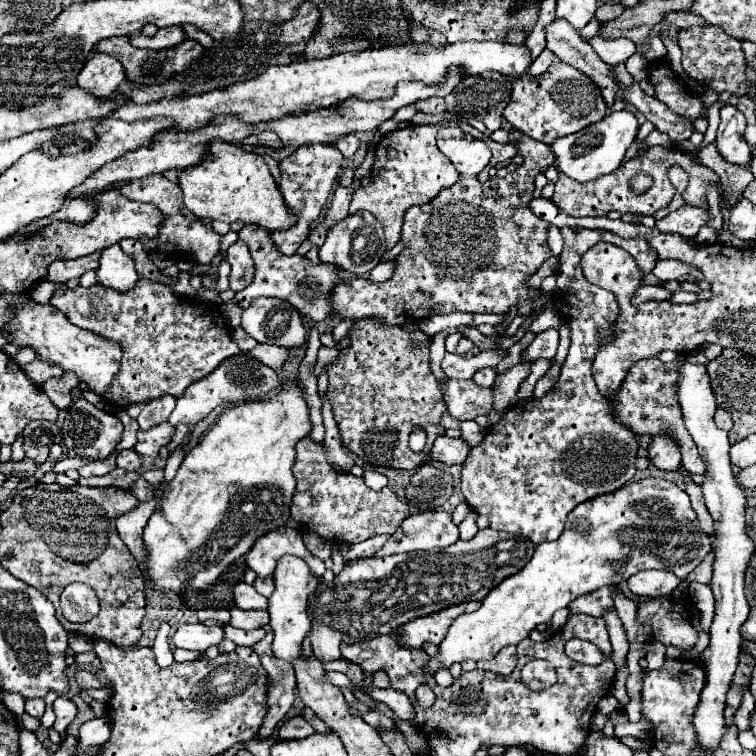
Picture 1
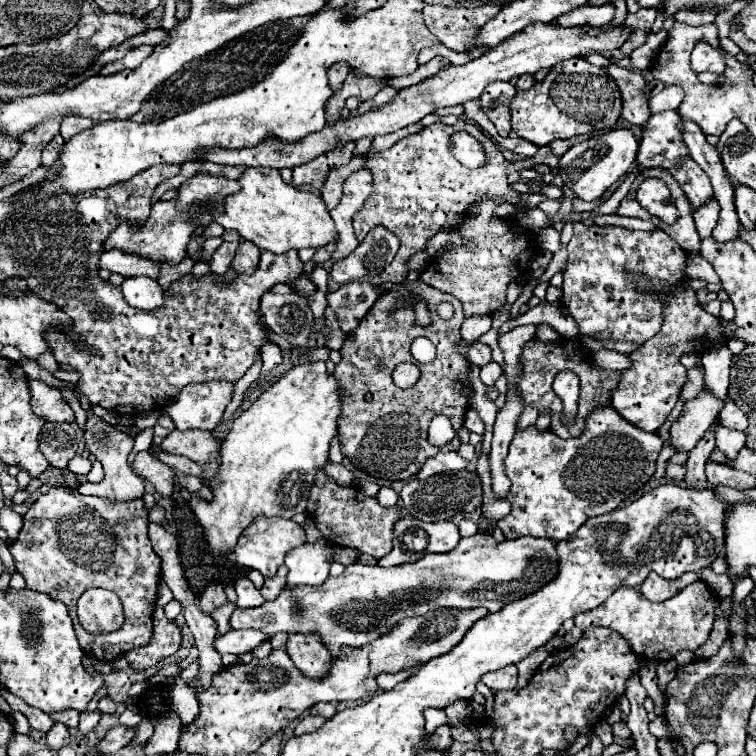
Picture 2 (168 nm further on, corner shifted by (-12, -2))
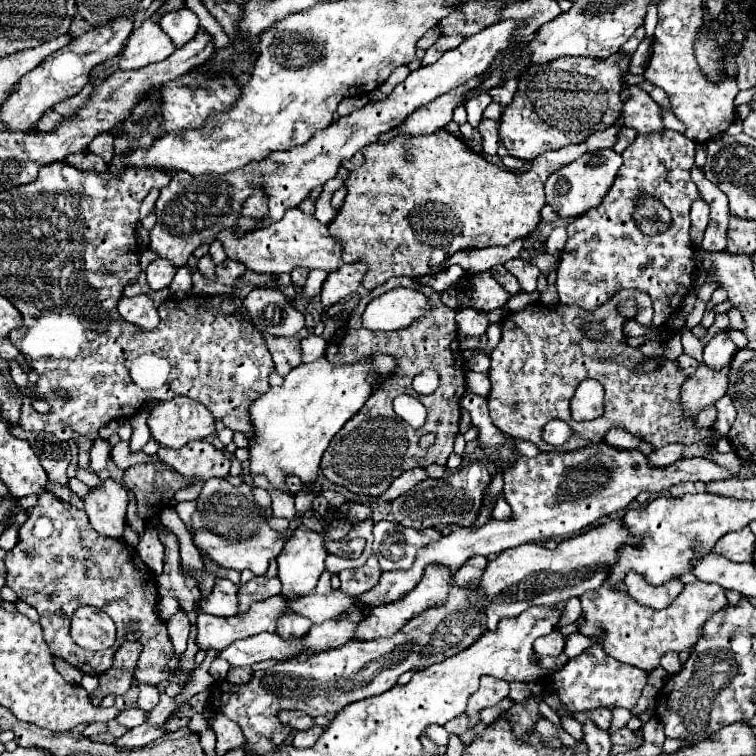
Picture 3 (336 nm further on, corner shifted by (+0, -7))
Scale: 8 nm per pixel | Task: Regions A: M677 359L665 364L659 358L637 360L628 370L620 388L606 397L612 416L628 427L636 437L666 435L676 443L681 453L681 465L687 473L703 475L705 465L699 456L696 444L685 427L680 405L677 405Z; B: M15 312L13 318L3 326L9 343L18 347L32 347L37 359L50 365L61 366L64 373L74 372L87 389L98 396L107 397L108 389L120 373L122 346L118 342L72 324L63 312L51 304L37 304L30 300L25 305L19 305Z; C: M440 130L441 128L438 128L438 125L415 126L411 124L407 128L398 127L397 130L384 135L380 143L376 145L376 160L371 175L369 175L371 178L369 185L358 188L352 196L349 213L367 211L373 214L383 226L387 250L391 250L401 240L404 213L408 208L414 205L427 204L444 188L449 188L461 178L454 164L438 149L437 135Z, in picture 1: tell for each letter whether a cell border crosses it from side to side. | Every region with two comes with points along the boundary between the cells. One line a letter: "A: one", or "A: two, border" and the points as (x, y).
A: one
B: one
C: one

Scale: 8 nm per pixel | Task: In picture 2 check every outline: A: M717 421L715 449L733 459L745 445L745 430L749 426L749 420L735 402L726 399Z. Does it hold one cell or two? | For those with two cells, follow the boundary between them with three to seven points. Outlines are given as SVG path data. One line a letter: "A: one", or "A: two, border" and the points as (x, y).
A: two, border (718, 423), (730, 429), (744, 431)

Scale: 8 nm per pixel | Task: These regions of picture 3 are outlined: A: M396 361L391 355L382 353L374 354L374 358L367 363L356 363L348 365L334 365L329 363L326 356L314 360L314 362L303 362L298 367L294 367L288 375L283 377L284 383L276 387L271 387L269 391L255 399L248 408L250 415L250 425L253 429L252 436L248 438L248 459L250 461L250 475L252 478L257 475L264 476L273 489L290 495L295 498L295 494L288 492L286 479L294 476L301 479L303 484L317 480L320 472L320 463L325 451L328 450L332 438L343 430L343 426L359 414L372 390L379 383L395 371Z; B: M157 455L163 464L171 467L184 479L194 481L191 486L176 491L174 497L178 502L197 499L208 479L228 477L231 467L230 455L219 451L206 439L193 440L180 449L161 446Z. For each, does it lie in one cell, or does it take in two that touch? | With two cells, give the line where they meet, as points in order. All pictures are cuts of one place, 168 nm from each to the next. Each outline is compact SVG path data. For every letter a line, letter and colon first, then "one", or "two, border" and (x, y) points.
A: one
B: one

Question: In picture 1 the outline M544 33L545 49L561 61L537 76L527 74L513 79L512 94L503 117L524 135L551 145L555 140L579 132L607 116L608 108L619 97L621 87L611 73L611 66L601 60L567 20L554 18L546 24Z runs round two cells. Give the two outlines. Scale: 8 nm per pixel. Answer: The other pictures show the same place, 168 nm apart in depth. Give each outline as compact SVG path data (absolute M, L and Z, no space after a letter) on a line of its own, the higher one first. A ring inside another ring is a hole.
M556 17L546 24L544 33L545 49L588 76L600 88L607 107L611 107L621 88L611 73L611 66L605 64L592 46L580 38L579 31L563 18Z
M560 61L552 64L548 70L537 76L527 74L513 79L512 94L508 106L504 110L503 117L512 124L513 128L524 132L524 135L531 136L533 140L551 145L555 140L562 139L563 136L579 132L590 124L602 120L604 116L608 115L608 108L600 88L588 76L585 76L580 70L569 66L569 64Z

